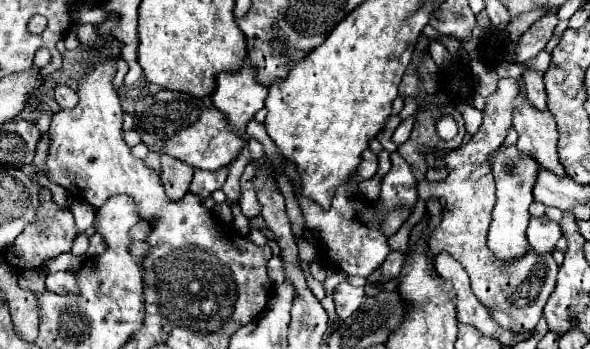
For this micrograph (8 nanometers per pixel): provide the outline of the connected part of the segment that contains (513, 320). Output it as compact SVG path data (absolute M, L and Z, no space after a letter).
M500 79L496 93L486 97L486 105L482 109L484 119L480 129L472 135L472 139L466 145L444 155L442 161L446 163L448 177L440 183L419 182L418 194L425 202L430 198L446 199L442 219L428 239L432 255L448 253L458 263L462 263L470 277L472 293L486 307L486 311L490 311L492 319L496 319L496 323L508 331L522 333L532 331L538 319L542 317L542 309L556 285L558 265L552 255L536 255L534 251L528 251L524 259L516 259L516 263L508 263L508 267L504 267L504 263L496 263L496 255L492 255L492 251L486 245L490 213L496 201L496 187L488 157L494 149L498 149L504 143L504 137L512 127L514 99L516 79Z

